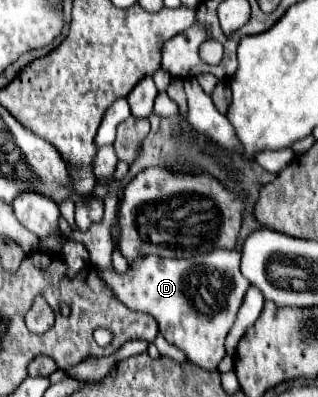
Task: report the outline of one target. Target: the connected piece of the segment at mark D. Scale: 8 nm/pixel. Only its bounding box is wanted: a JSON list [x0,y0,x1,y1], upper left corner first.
[100,249,250,371]

